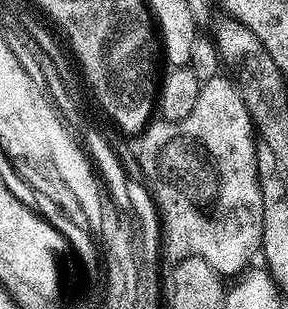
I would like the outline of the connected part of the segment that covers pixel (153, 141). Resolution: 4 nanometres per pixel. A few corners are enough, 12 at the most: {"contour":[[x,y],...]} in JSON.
{"contour":[[235,81],[155,119],[138,168],[174,262],[259,255],[256,129]]}

